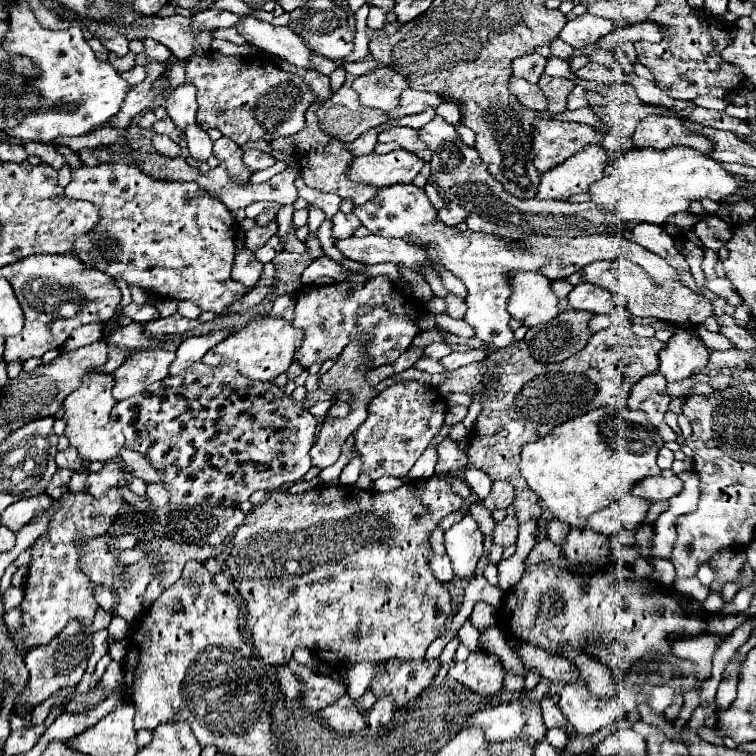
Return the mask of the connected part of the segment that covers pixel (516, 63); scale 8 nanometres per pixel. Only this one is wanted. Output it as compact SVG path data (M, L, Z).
M530 53L530 55L518 57L518 59L512 61L514 77L522 77L528 83L538 83L540 75L544 73L544 65L546 65L546 59L540 57L538 53Z

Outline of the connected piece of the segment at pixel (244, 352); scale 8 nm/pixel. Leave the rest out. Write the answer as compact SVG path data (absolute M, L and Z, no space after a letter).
M268 315L250 321L240 331L232 333L226 341L218 343L204 355L204 363L210 367L218 367L222 363L232 365L240 375L248 379L260 379L260 381L274 381L280 373L288 371L290 363L294 361L296 351L302 345L302 331L292 327L290 321L284 319L272 319Z

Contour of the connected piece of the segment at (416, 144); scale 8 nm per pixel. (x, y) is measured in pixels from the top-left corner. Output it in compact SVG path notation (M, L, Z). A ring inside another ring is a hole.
M394 127L394 129L388 129L388 131L380 133L380 139L378 141L380 143L396 141L402 149L416 153L422 161L430 161L432 159L432 153L424 147L424 143L418 137L418 131L416 129L410 129L410 127Z

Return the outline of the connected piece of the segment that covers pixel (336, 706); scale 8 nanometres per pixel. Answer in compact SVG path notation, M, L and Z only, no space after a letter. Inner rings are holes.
M348 695L340 697L338 701L328 705L326 709L322 709L320 717L324 719L324 723L330 729L334 729L342 735L362 731L366 727L366 715L360 711L360 707Z

